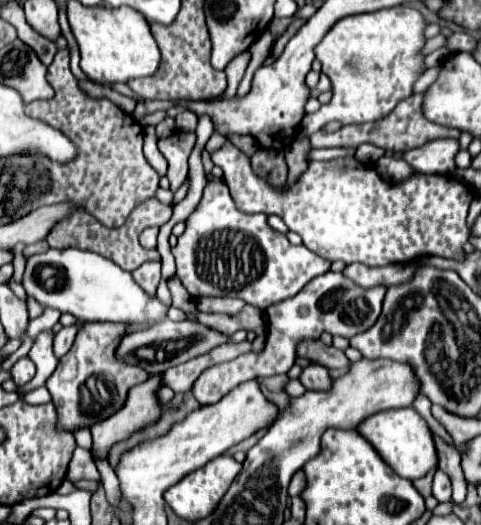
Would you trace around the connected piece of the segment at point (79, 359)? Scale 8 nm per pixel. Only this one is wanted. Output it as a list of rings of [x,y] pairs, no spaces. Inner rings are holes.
[[[86,323],[82,325],[82,331],[78,331],[74,345],[70,347],[70,351],[60,359],[56,371],[48,377],[46,387],[52,395],[52,403],[58,411],[58,427],[60,429],[76,429],[76,427],[92,427],[94,423],[98,423],[98,419],[106,419],[106,415],[112,415],[114,411],[118,411],[118,407],[122,407],[122,403],[126,401],[126,393],[130,387],[134,387],[134,383],[142,383],[148,379],[148,373],[142,371],[140,367],[130,367],[126,363],[118,363],[118,359],[114,357],[114,347],[120,343],[120,339],[124,337],[124,327],[126,325],[116,325],[116,323]],[[90,377],[102,377],[102,383],[108,387],[108,397],[94,399],[90,403],[90,411],[82,409],[82,399],[84,399],[84,389]]]

